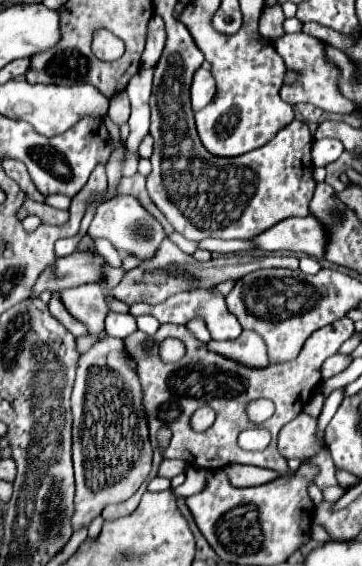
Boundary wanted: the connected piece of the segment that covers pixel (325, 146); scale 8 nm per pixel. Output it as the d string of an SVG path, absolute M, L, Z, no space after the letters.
M321 139L321 141L313 141L313 149L311 149L311 157L315 167L327 167L329 163L337 161L339 155L343 153L343 145L335 139Z

